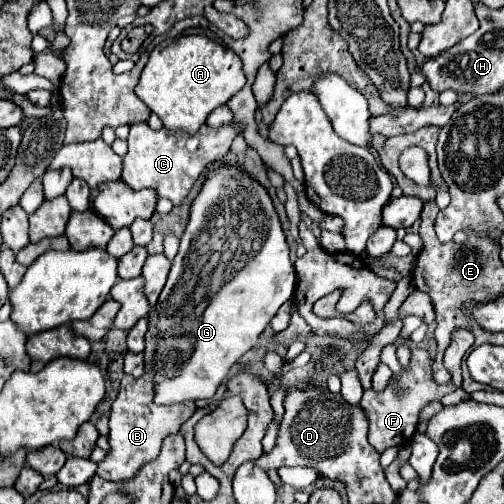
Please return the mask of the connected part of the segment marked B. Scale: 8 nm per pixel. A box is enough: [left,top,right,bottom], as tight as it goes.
[96,373,196,481]

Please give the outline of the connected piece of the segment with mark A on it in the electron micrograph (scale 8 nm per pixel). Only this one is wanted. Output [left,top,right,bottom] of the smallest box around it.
[136,33,244,135]

